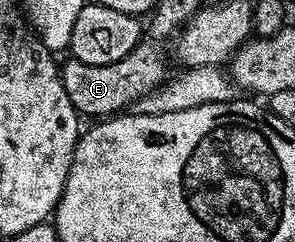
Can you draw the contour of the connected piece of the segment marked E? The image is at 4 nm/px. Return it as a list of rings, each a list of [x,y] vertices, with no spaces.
[[[146,37],[143,38],[137,47],[132,49],[132,53],[128,58],[112,61],[108,65],[88,65],[79,59],[67,58],[67,63],[63,62],[60,67],[64,93],[68,93],[68,101],[72,101],[72,105],[77,109],[79,116],[98,115],[94,117],[113,117],[133,108],[138,100],[144,98],[145,95],[149,95],[167,81],[166,55],[168,59],[167,44],[165,47],[164,44],[153,43],[150,37]]]

